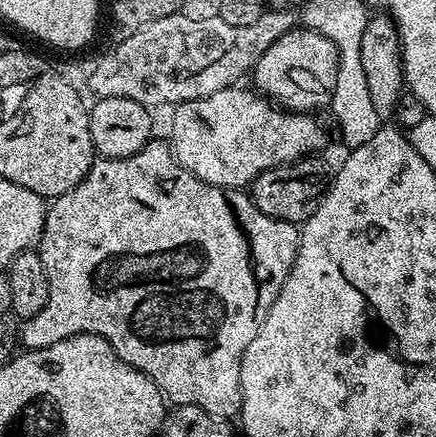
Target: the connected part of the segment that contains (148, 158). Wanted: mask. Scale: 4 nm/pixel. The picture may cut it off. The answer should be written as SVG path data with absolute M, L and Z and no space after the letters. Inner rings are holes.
M152 140L144 144L133 156L128 158L104 158L92 162L89 172L69 192L54 199L47 207L47 219L43 225L43 235L38 240L37 252L47 269L49 276L49 300L37 316L26 319L23 326L23 350L40 350L49 344L57 344L74 334L96 334L104 338L110 346L133 368L137 368L147 378L157 384L164 399L175 406L196 406L215 418L235 420L240 417L243 408L241 396L241 360L245 348L257 336L259 323L266 307L278 294L292 268L299 246L300 227L294 222L278 222L275 218L258 219L255 226L255 238L247 239L243 226L239 223L239 214L252 209L250 193L239 188L214 186L189 172L182 164L175 161L175 154L166 141ZM263 250L275 262L262 262L259 257Z

